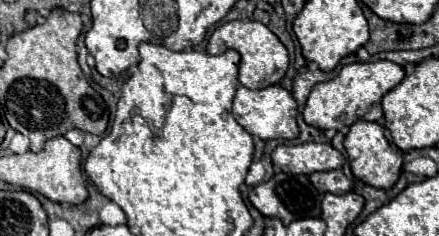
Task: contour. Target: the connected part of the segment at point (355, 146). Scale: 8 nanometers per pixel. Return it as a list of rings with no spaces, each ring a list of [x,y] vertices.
[[[365,120],[355,122],[349,128],[349,134],[345,136],[345,150],[349,154],[351,172],[355,178],[363,180],[365,184],[373,188],[381,188],[381,190],[387,190],[397,182],[401,174],[401,166],[403,166],[403,156],[395,146],[387,142],[383,128],[377,122],[365,122]]]

